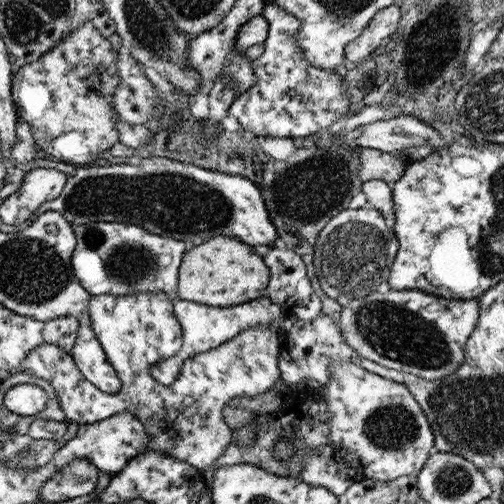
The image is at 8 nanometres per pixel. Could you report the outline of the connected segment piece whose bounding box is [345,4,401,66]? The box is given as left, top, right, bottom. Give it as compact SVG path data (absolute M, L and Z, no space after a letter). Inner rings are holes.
M398 4L383 8L376 12L366 28L345 46L345 58L351 66L364 60L368 54L374 54L374 50L380 44L386 44L386 40L394 35L401 19L401 10Z

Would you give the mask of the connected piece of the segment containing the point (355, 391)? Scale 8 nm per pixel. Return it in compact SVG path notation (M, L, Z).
M333 360L331 377L324 384L322 396L325 400L328 437L331 445L335 448L337 457L342 458L359 479L388 482L403 476L417 474L435 450L434 433L430 428L430 423L405 384L368 372L353 362Z

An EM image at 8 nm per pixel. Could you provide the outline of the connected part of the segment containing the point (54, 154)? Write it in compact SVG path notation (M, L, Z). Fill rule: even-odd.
M88 21L74 29L40 59L32 64L24 64L18 72L13 72L11 97L15 112L31 126L39 150L47 153L50 158L73 163L74 166L89 166L94 164L102 152L119 142L117 112L113 99L119 85L119 76L116 73L118 47Z

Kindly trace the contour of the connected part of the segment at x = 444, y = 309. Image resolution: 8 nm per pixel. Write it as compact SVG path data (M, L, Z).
M417 289L390 290L386 294L374 291L350 300L348 307L342 308L339 329L344 341L361 357L392 370L407 372L426 380L436 380L455 373L464 362L464 346L474 332L478 316L480 316L478 299L456 301Z

